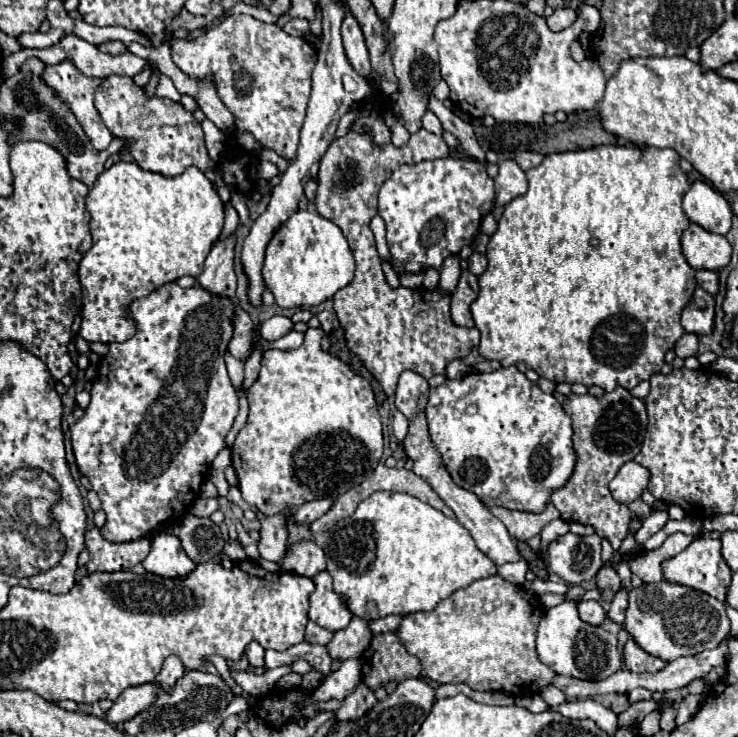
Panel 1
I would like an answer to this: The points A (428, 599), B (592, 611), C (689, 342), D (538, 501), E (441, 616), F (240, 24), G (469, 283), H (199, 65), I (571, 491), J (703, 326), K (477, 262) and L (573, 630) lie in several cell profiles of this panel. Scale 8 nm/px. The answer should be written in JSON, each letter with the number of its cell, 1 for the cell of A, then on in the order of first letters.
{"A":1,"B":2,"C":3,"D":4,"E":5,"F":6,"G":7,"H":6,"I":8,"J":9,"K":10,"L":11}

